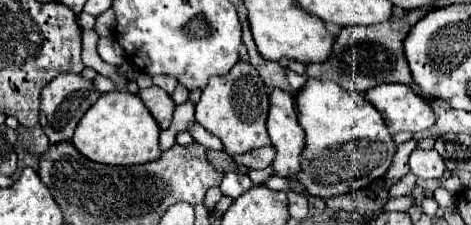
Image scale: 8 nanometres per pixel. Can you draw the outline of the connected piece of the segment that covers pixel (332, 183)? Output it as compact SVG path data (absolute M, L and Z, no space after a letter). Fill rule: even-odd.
M308 79L296 93L298 123L304 129L304 151L296 179L308 195L328 199L356 193L380 179L392 165L396 143L382 115L360 93L350 93L334 81Z

